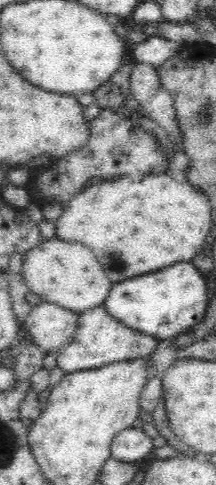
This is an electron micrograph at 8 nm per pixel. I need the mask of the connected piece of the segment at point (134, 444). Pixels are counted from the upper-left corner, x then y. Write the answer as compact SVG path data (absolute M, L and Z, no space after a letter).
M127 428L114 436L110 457L123 463L139 461L152 451L153 441L143 429Z

